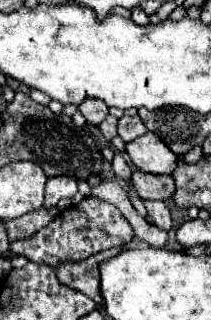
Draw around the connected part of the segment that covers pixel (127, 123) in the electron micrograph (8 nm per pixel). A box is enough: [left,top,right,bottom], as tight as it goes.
[118,115,142,143]

